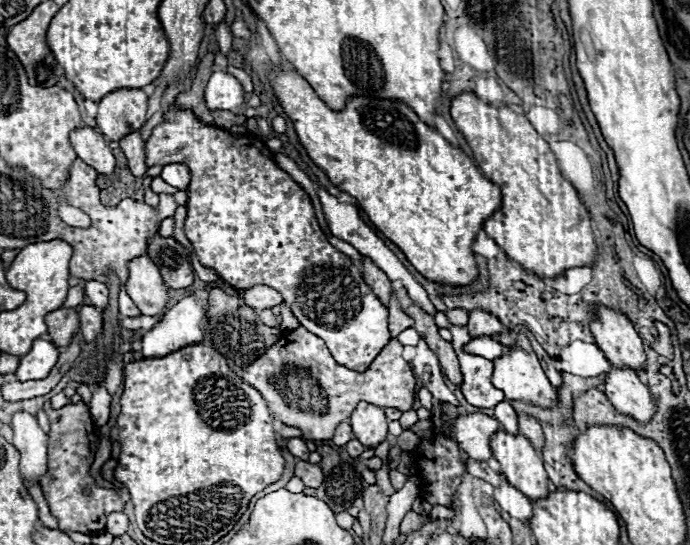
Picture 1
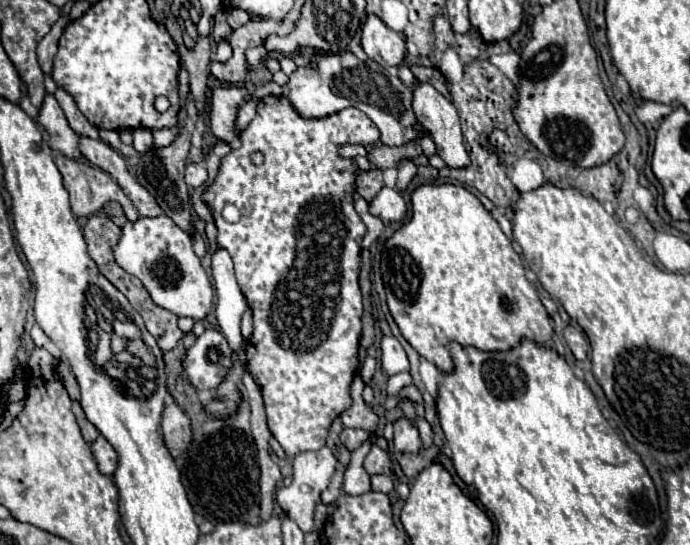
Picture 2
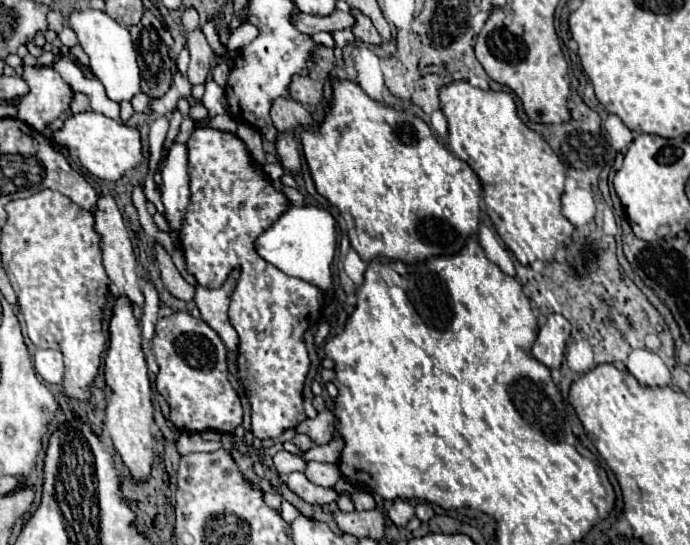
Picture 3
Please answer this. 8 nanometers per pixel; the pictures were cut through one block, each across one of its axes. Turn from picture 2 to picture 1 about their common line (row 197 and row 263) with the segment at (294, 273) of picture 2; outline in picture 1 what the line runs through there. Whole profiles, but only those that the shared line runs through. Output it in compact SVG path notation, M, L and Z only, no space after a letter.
M172 106L164 122L154 128L146 142L146 162L148 167L182 163L190 168L192 182L188 186L188 216L184 230L202 264L214 268L220 278L240 290L254 284L276 288L300 324L322 338L342 366L364 372L372 364L374 356L378 356L392 338L388 332L388 308L364 282L362 272L352 264L352 258L326 240L308 194L284 170L276 168L272 152L262 140L252 134L234 138L228 130L202 124L190 110L176 110Z

